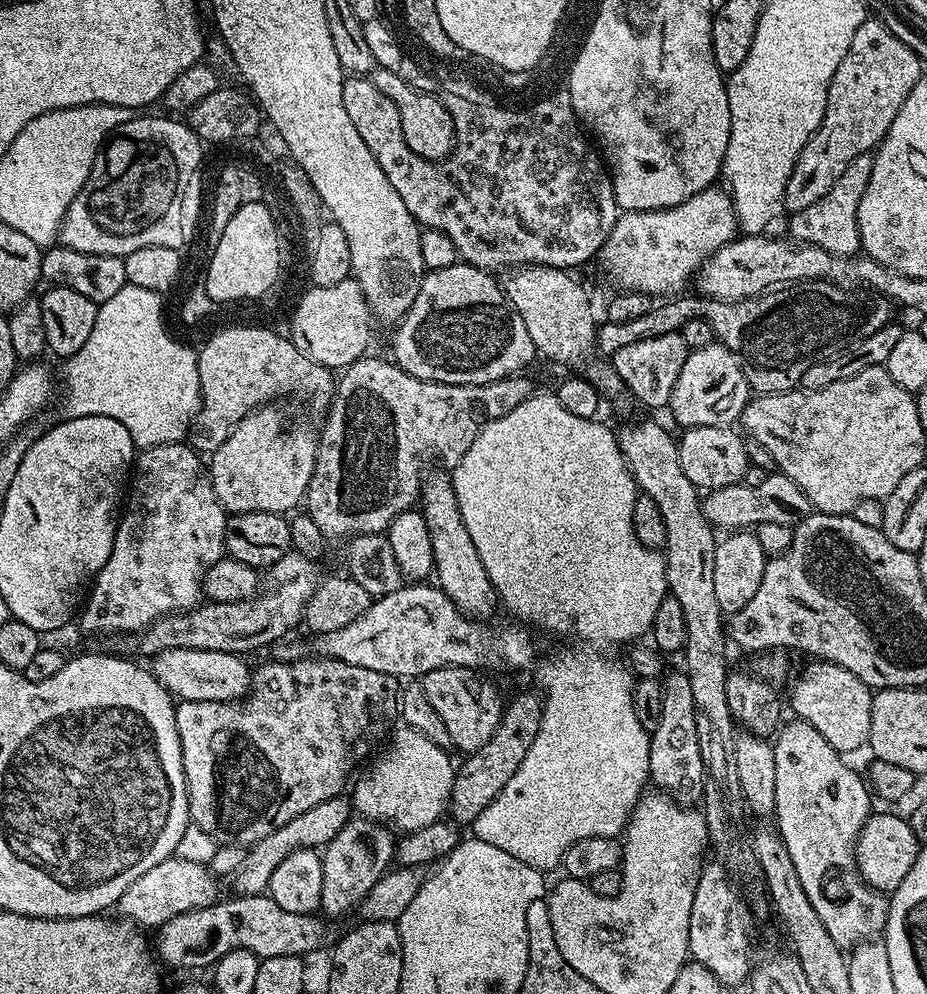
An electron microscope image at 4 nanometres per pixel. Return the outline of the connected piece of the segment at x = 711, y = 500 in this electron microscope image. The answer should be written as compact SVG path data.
M777 470L766 478L766 482L763 482L759 484L756 488L754 486L746 486L743 482L739 484L731 484L730 486L726 486L725 488L714 488L711 489L703 497L702 500L703 506L704 506L704 513L706 514L706 518L709 520L711 524L713 524L717 529L720 528L728 528L724 530L752 530L755 529L757 525L760 525L762 523L780 523L780 524L788 524L791 526L795 526L797 524L801 524L807 516L813 515L814 509L812 506L812 503L810 502L810 498L806 498L806 494L802 494L802 490L798 490L798 486L796 485L795 482L793 482L792 479L789 478L789 476L784 475L783 472Z

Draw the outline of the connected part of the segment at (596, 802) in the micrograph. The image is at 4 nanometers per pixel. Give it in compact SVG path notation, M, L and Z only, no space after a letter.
M533 394L522 406L510 410L502 418L490 422L474 438L474 446L466 450L462 462L456 465L451 473L452 489L458 498L458 506L462 510L462 522L466 522L466 530L470 530L470 538L474 538L474 546L478 546L478 558L482 558L482 566L486 566L486 574L490 582L496 588L499 603L504 604L513 612L517 621L531 626L533 629L541 628L552 636L561 636L564 640L572 640L565 648L552 652L548 657L541 659L535 665L535 687L542 693L544 709L542 710L542 722L538 726L538 735L526 758L522 758L522 766L514 770L514 778L502 786L498 798L478 814L478 818L472 821L470 828L474 830L475 839L482 842L490 842L490 846L498 846L498 850L506 850L506 854L514 854L526 866L534 866L541 872L551 873L551 868L561 867L566 850L574 846L574 842L582 842L582 838L613 838L619 837L620 831L627 829L632 817L632 808L640 801L649 783L648 759L650 758L650 732L643 728L635 713L634 698L632 697L634 676L623 663L620 664L614 657L608 656L608 651L615 644L631 645L639 641L640 636L649 631L654 622L654 614L658 614L658 605L662 598L669 595L668 579L666 578L666 561L655 548L647 548L632 529L632 515L634 514L634 502L638 495L636 480L632 476L628 463L624 461L624 455L620 449L620 442L615 431L611 432L606 425L600 424L599 419L587 420L586 418L574 418L570 410L558 402L555 394L540 396Z

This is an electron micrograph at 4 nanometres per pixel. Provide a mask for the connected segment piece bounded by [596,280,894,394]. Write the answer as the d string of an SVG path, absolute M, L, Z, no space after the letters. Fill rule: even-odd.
M802 280L787 290L772 290L748 300L710 300L688 295L665 299L631 322L601 323L596 330L599 355L610 358L630 342L679 332L686 322L699 318L710 322L716 340L740 357L753 393L790 392L814 362L828 359L861 336L882 330L893 319L894 311L892 301L879 292L830 280Z

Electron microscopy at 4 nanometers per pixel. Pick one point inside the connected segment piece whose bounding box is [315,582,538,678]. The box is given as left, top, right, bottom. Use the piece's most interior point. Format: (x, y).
(417, 629)

